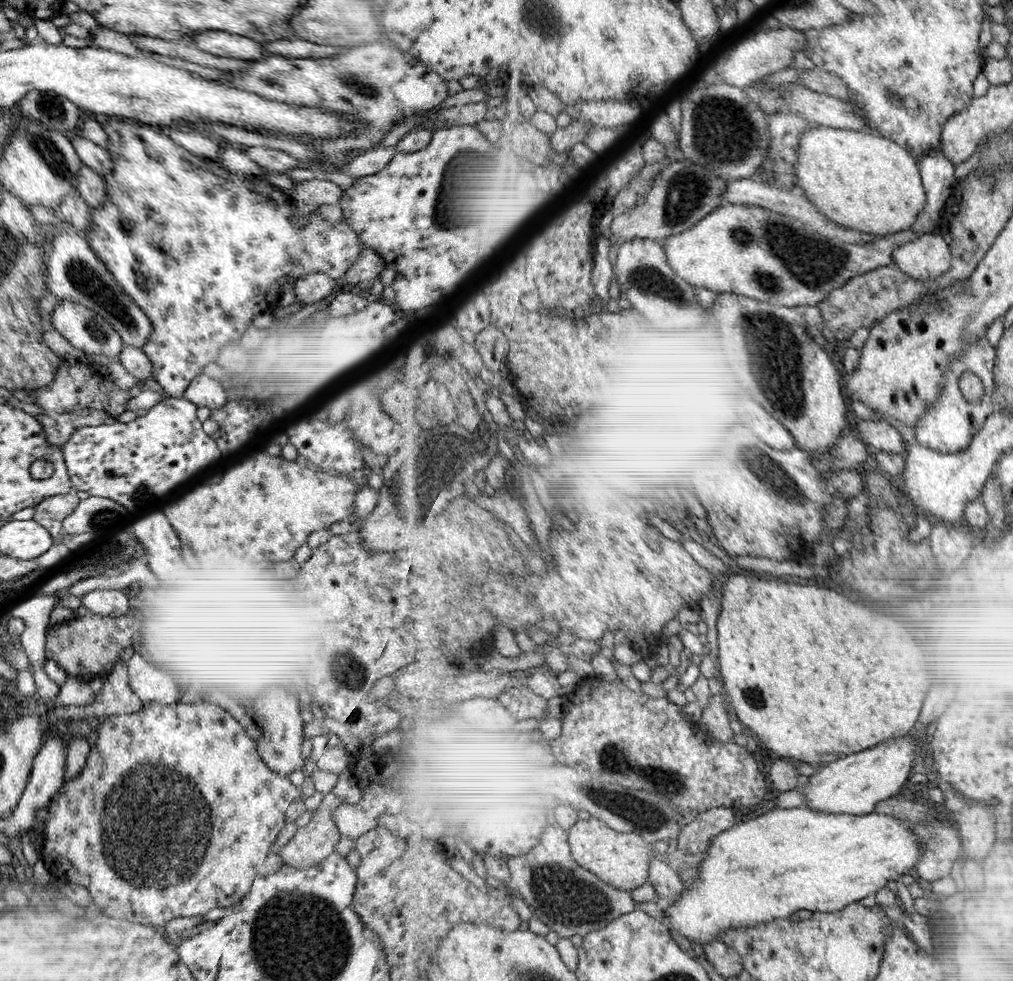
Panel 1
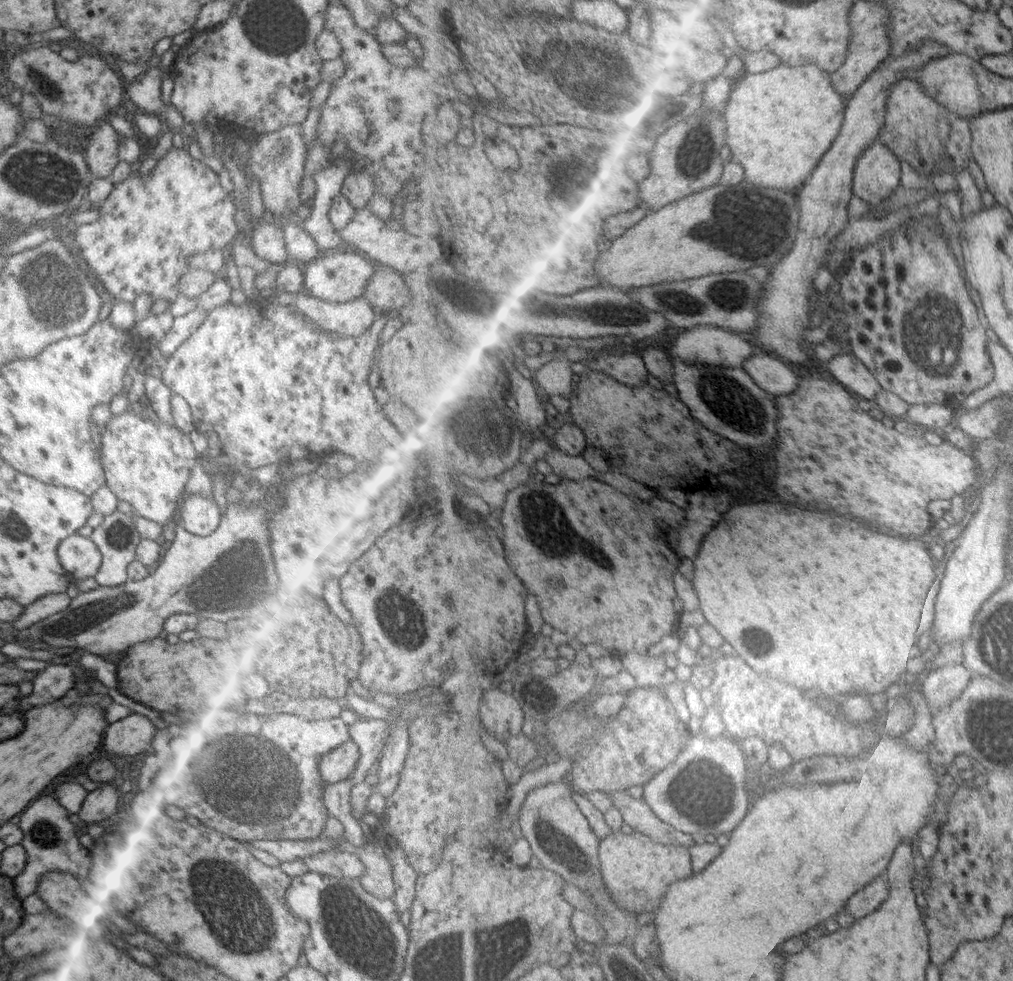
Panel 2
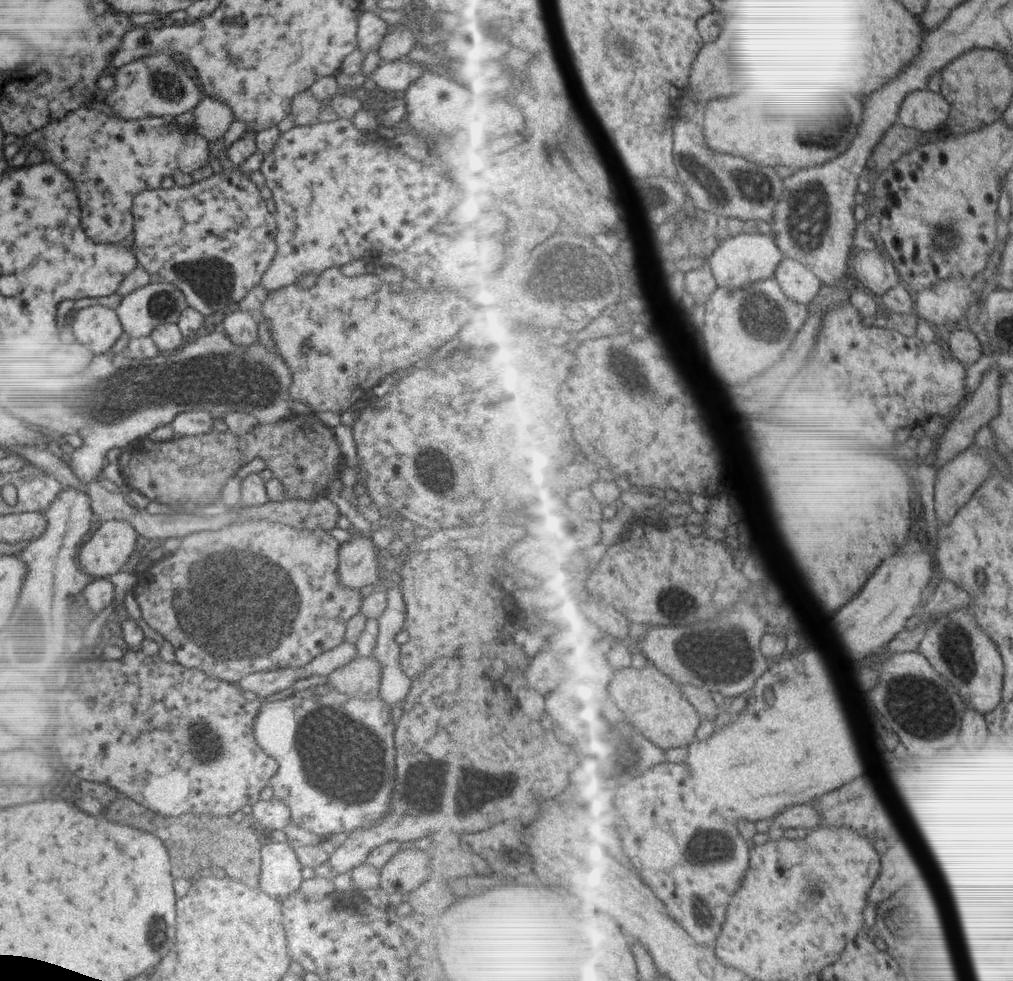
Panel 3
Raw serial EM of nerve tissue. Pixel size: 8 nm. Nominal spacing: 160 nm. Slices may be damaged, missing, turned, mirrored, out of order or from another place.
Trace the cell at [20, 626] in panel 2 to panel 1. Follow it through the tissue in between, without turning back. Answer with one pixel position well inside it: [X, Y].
[6, 568]

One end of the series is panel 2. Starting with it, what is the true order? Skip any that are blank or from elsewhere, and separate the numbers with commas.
2, 3, 1

